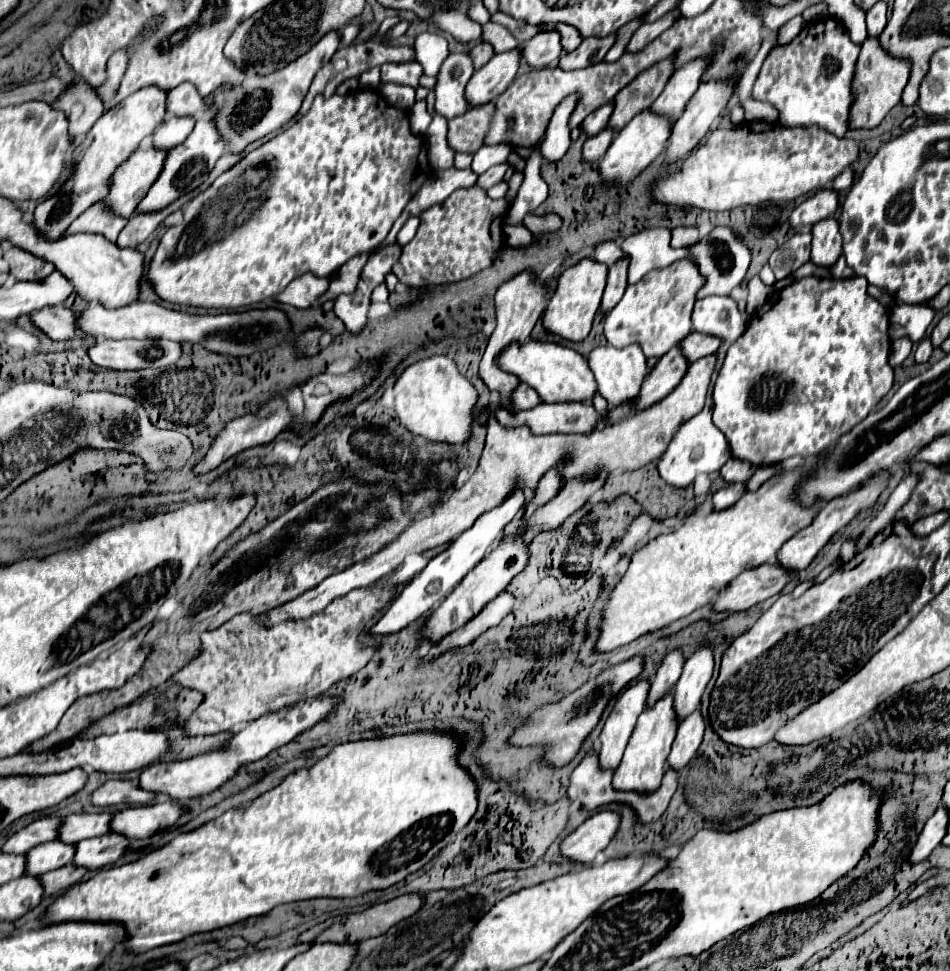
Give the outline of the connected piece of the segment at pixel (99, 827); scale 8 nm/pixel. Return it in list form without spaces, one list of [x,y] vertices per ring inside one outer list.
[[[69,814],[63,820],[63,826],[59,830],[59,840],[63,842],[81,842],[85,838],[97,838],[109,834],[109,822],[113,814]]]

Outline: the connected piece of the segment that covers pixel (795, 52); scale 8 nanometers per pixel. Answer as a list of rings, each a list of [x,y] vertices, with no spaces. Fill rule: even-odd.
[[[835,18],[819,20],[817,36],[811,36],[811,28],[813,24],[801,30],[789,46],[779,46],[769,52],[751,96],[773,104],[779,110],[781,126],[793,128],[815,124],[843,138],[849,128],[849,108],[855,102],[851,80],[861,48],[849,40],[847,28]]]

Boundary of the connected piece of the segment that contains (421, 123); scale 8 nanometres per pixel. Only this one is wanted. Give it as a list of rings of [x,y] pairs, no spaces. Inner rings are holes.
[[[417,102],[411,110],[409,110],[409,122],[413,122],[413,134],[425,134],[429,122],[431,122],[431,116],[427,114],[427,106],[425,102]]]

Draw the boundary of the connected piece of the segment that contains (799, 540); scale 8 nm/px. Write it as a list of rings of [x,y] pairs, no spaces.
[[[875,476],[873,480],[867,482],[867,486],[855,490],[853,494],[845,494],[845,496],[841,496],[841,498],[835,498],[835,500],[823,504],[821,510],[817,512],[817,516],[813,518],[813,522],[811,522],[807,528],[803,528],[801,532],[797,532],[793,538],[789,538],[789,540],[781,546],[781,550],[777,552],[777,566],[785,568],[785,570],[789,570],[789,572],[801,572],[803,568],[807,568],[809,562],[817,556],[817,552],[829,542],[829,538],[831,538],[837,530],[845,528],[863,508],[869,508],[869,506],[875,504],[875,500],[879,498],[879,494],[881,494],[881,490],[885,488],[885,484],[887,484],[887,478]]]

